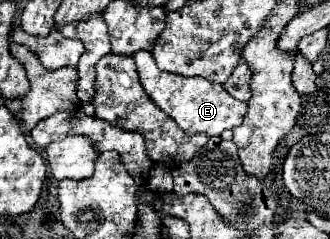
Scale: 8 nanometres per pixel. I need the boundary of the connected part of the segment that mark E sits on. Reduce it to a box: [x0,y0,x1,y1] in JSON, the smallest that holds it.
[134,50,248,136]

